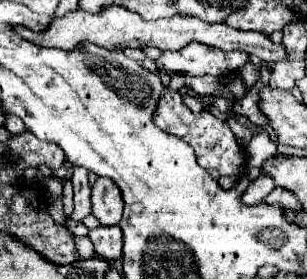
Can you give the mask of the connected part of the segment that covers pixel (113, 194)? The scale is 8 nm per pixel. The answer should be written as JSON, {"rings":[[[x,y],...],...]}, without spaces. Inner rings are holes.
{"rings":[[[97,177],[97,181],[93,183],[91,203],[93,203],[93,215],[103,225],[115,225],[121,221],[121,207],[123,207],[121,191],[115,187],[113,179]]]}

